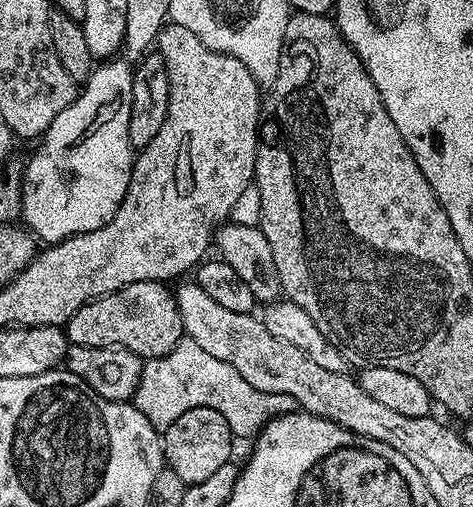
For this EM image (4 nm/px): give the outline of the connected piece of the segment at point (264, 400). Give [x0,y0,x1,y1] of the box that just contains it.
[134,337,298,440]

